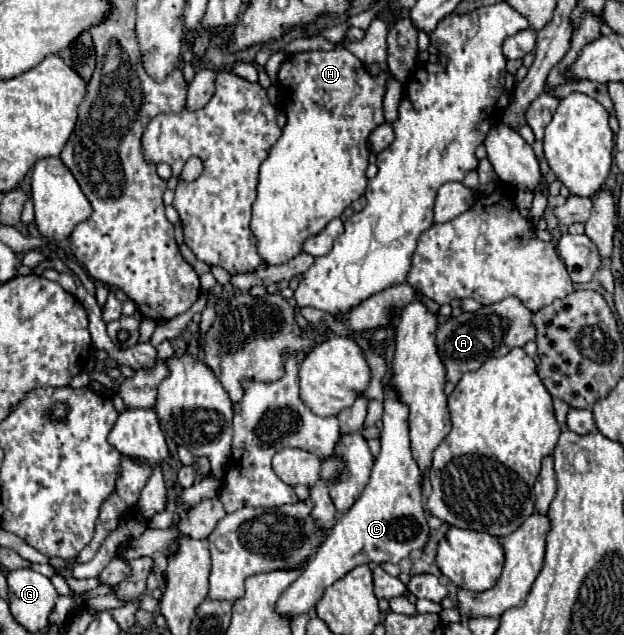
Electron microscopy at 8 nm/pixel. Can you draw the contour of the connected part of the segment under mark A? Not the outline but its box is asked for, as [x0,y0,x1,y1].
[437,298,535,384]

